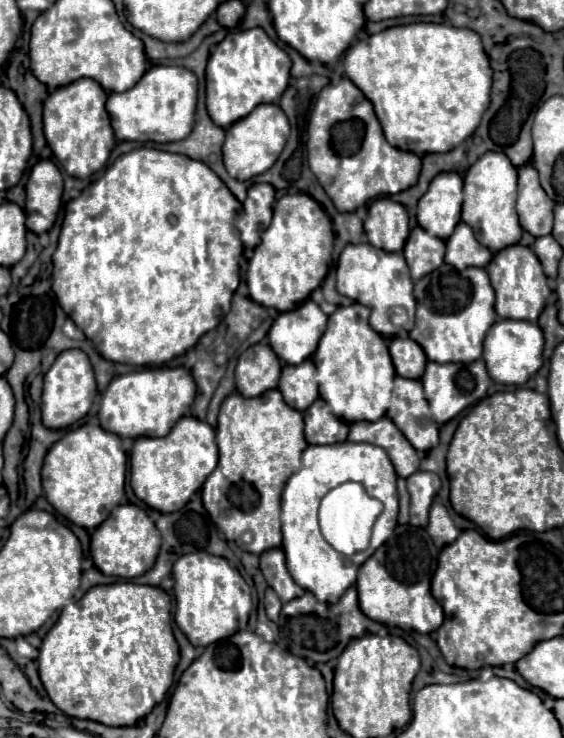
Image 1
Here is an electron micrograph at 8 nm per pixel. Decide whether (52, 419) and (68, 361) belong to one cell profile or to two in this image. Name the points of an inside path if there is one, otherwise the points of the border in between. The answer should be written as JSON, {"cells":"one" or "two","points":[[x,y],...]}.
{"cells":"one","points":[[53,379],[57,367]]}

